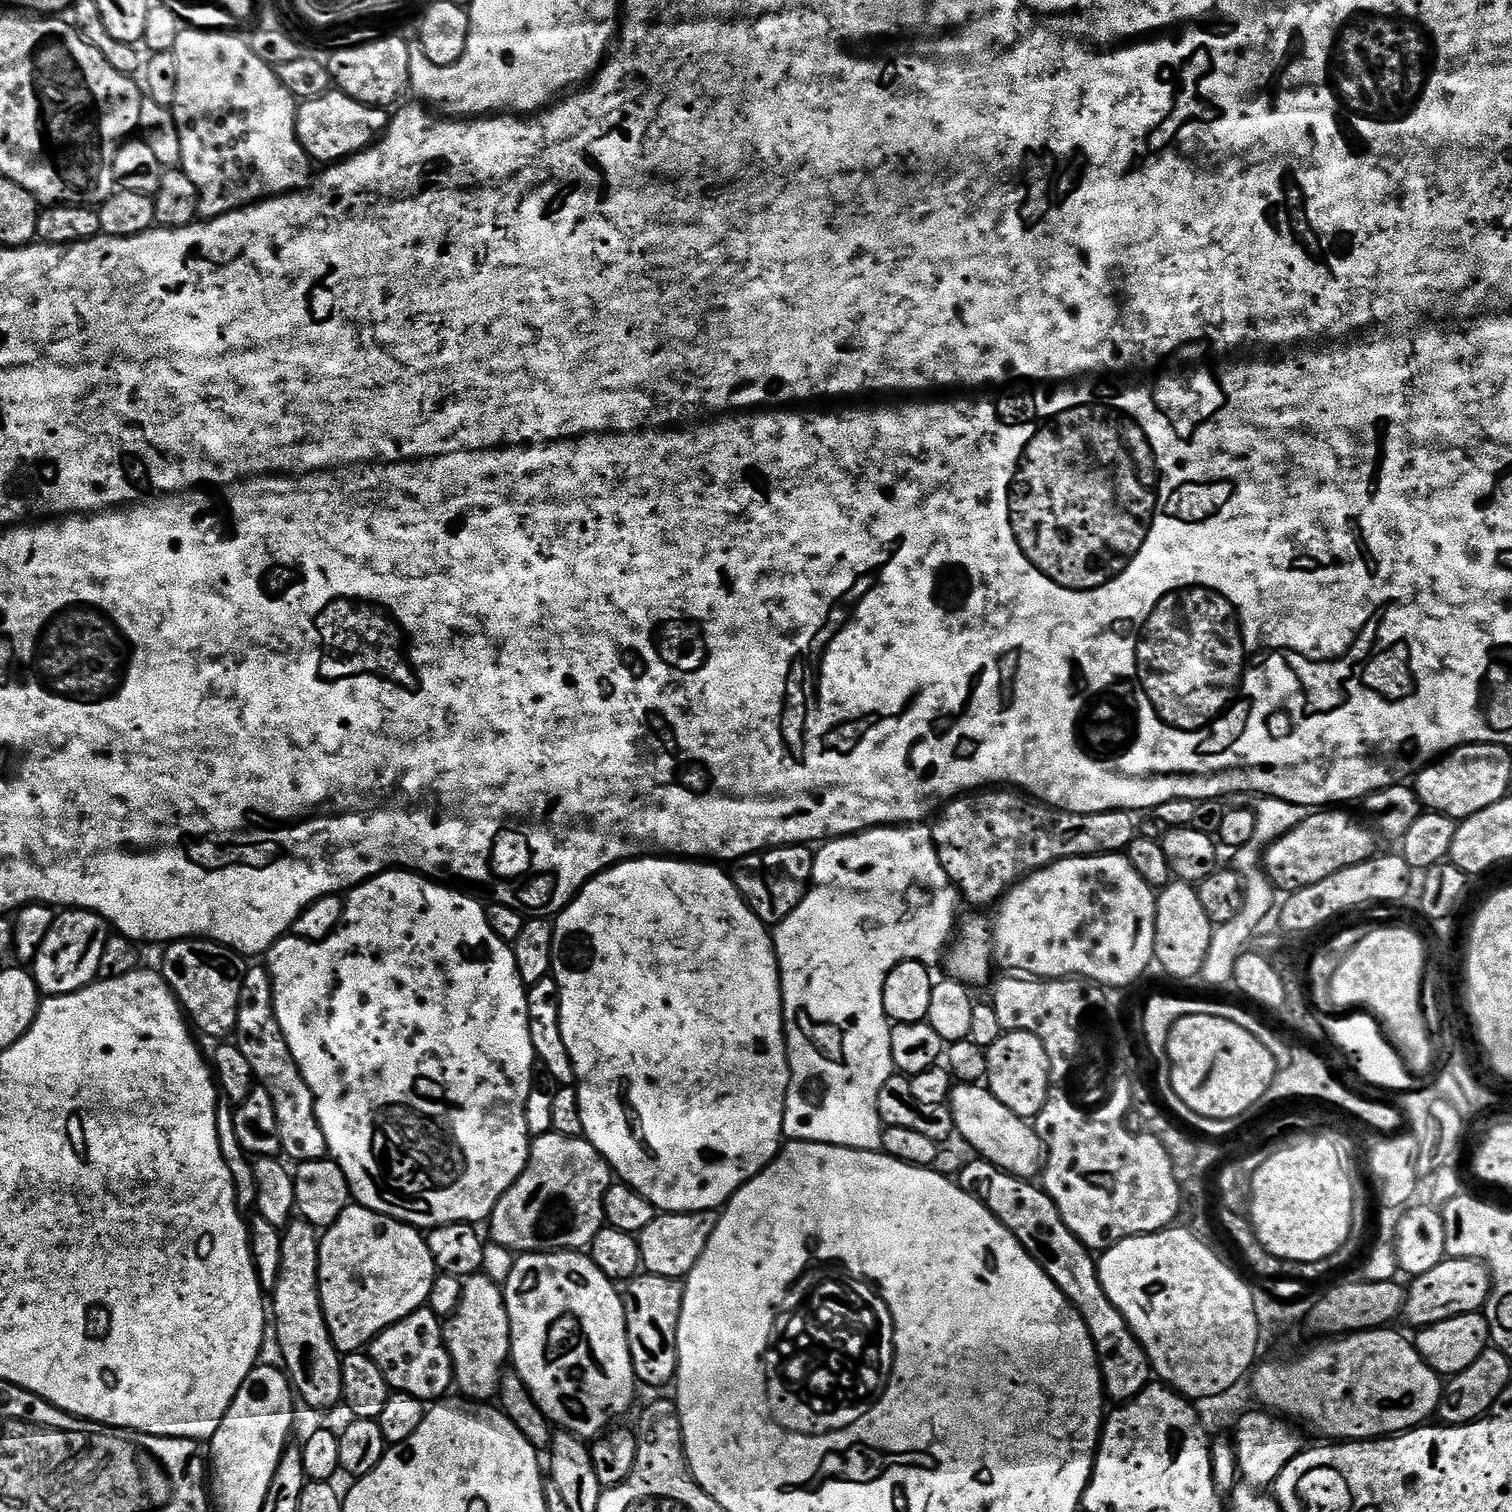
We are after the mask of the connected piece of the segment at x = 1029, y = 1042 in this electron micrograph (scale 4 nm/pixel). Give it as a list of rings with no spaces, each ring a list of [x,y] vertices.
[[[1005,1032],[986,1051],[988,1091],[994,1094],[994,1098],[998,1098],[998,1102],[1002,1102],[1002,1106],[1006,1106],[1006,1110],[1014,1110],[1014,1114],[1031,1121],[1048,1101],[1050,1085],[1054,1080],[1042,1042],[1029,1032]]]

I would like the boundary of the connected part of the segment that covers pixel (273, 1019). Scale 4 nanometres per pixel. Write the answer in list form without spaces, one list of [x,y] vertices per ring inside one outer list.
[[[249,967],[245,971],[242,998],[238,998],[238,1022],[234,1042],[242,1050],[242,1054],[246,1054],[246,1059],[252,1067],[253,1077],[263,1087],[268,1088],[270,1098],[274,1098],[274,1110],[278,1114],[278,1138],[281,1153],[289,1161],[301,1164],[311,1160],[325,1159],[328,1156],[326,1134],[322,1134],[322,1126],[316,1117],[314,1094],[310,1086],[306,1086],[290,1054],[290,1046],[286,1046],[282,1026],[278,1026],[278,1018],[274,1010],[272,980],[268,976],[267,967]]]

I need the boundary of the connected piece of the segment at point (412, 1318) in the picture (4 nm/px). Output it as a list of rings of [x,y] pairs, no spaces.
[[[419,1308],[414,1314],[402,1318],[382,1334],[378,1334],[370,1345],[374,1366],[382,1370],[392,1392],[410,1394],[425,1402],[436,1402],[453,1387],[452,1363],[444,1345],[444,1325],[441,1317],[435,1316],[431,1308]]]

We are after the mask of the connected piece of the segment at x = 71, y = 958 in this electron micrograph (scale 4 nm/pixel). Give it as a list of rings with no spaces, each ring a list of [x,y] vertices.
[[[72,908],[57,913],[53,926],[46,934],[45,941],[30,966],[41,993],[46,996],[61,996],[95,983],[98,978],[98,965],[109,935],[108,922],[97,912]]]

